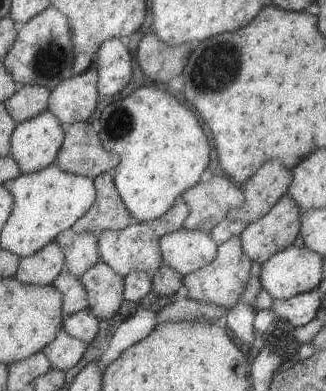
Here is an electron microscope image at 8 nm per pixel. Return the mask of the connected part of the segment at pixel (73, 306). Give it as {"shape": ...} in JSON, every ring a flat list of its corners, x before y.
{"shape":[[63,268,51,284,62,297,63,318,87,308,87,294,82,283,66,268]]}

